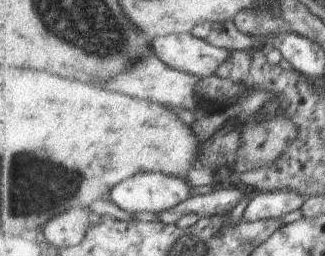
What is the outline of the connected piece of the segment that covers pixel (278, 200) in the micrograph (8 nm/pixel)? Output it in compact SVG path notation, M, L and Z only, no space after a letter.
M285 188L284 190L261 191L251 198L243 218L247 221L282 218L297 209L302 210L308 197L299 191Z

